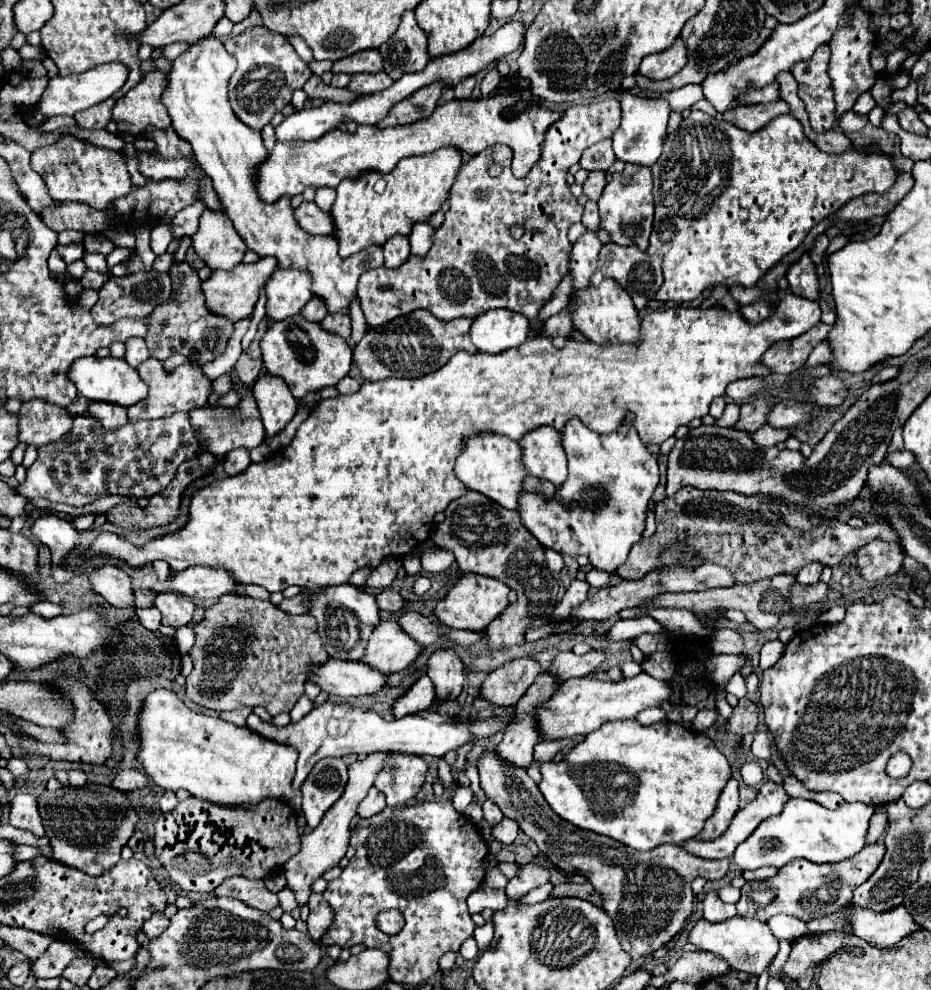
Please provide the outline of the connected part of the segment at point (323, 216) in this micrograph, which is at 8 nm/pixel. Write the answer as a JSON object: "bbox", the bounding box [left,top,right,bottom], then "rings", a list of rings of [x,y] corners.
{"bbox":[296,202,334,234],"rings":[[[314,202],[300,204],[296,208],[296,222],[300,222],[300,228],[308,234],[332,234],[334,224],[328,212],[322,212]]]}

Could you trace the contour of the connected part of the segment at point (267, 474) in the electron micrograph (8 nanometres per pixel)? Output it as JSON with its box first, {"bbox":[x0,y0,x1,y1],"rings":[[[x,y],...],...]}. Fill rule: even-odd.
{"bbox":[90,294,820,592],"rings":[[[786,294],[784,298],[780,298],[776,302],[776,310],[760,324],[748,324],[744,320],[744,316],[740,312],[728,312],[726,308],[668,308],[668,310],[656,310],[644,316],[642,320],[642,342],[640,346],[630,346],[630,344],[612,344],[612,346],[596,346],[594,342],[576,342],[576,340],[568,340],[566,346],[562,350],[552,346],[552,338],[544,338],[544,336],[532,336],[528,338],[524,344],[514,346],[506,352],[500,354],[484,354],[484,352],[476,352],[476,354],[468,354],[468,352],[458,352],[454,354],[454,358],[442,366],[440,370],[422,376],[422,378],[386,378],[380,382],[362,382],[362,388],[352,394],[352,396],[336,396],[330,400],[320,400],[318,408],[300,424],[294,442],[286,448],[282,448],[280,452],[276,452],[272,458],[268,458],[266,462],[260,464],[252,464],[244,474],[240,476],[228,476],[224,480],[216,480],[214,484],[210,484],[208,488],[202,488],[194,494],[192,504],[190,504],[190,522],[174,532],[174,534],[166,534],[162,538],[150,540],[146,546],[136,548],[130,542],[126,542],[124,538],[116,536],[116,534],[100,534],[98,540],[92,544],[90,554],[110,554],[116,556],[118,560],[124,560],[130,566],[142,566],[154,560],[164,560],[170,564],[172,570],[184,570],[188,566],[224,566],[228,568],[240,582],[244,584],[258,584],[264,586],[268,592],[282,592],[288,586],[300,586],[300,588],[312,588],[312,586],[328,586],[328,584],[344,584],[352,572],[360,570],[360,568],[370,568],[374,570],[384,558],[388,556],[402,556],[412,552],[418,542],[422,544],[424,540],[428,540],[428,532],[432,528],[432,520],[434,514],[444,512],[448,508],[448,504],[456,498],[460,498],[462,494],[466,494],[466,486],[456,478],[454,474],[454,464],[456,458],[460,454],[460,450],[464,448],[464,442],[468,436],[472,436],[474,432],[494,432],[494,434],[504,434],[512,440],[524,438],[524,434],[540,428],[540,426],[552,426],[558,432],[562,432],[566,420],[570,418],[578,418],[584,426],[588,426],[590,430],[594,430],[596,434],[610,434],[614,432],[622,422],[624,416],[628,412],[634,414],[634,426],[638,430],[638,434],[642,434],[642,442],[644,446],[648,444],[662,444],[666,438],[670,438],[678,426],[688,424],[694,418],[702,418],[704,414],[708,414],[708,404],[712,402],[712,398],[724,396],[726,386],[734,380],[740,378],[768,378],[772,374],[770,368],[766,368],[762,364],[762,354],[772,348],[778,340],[790,340],[796,338],[800,334],[804,334],[806,330],[810,330],[812,326],[816,326],[820,322],[820,306],[814,300],[796,296],[796,294]]]}

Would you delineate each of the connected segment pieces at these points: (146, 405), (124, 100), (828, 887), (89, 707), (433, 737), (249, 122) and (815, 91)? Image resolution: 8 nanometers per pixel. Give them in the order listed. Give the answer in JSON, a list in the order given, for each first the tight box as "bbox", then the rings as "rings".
[{"bbox":[128,358,212,422],"rings":[[[148,358],[138,366],[140,378],[150,386],[148,398],[144,402],[138,402],[136,406],[128,408],[128,420],[130,422],[140,422],[140,420],[156,420],[170,416],[174,412],[188,412],[194,408],[202,408],[208,402],[208,396],[212,394],[212,380],[202,372],[200,366],[194,362],[182,364],[172,372],[166,372],[162,368],[162,362],[156,358]]]},{"bbox":[112,70,172,136],"rings":[[[156,70],[146,74],[138,86],[124,94],[112,110],[112,120],[118,124],[118,130],[140,136],[148,126],[162,130],[170,128],[172,122],[166,106],[162,104],[164,86],[168,86],[168,78],[164,72]]]},{"bbox":[736,844,884,922],"rings":[[[870,844],[856,854],[856,858],[848,858],[836,864],[814,864],[806,860],[788,862],[782,866],[776,876],[768,880],[746,882],[742,888],[742,896],[736,902],[740,916],[750,916],[762,922],[768,922],[774,914],[792,914],[804,922],[816,920],[824,914],[836,912],[852,900],[854,890],[870,878],[870,874],[878,868],[884,856],[884,844]]]},{"bbox":[18,680,112,764],"rings":[[[62,680],[62,682],[54,682],[60,690],[64,690],[72,702],[74,702],[74,722],[72,726],[64,728],[62,732],[66,734],[68,738],[68,744],[64,746],[50,746],[50,744],[42,744],[42,742],[36,742],[32,738],[24,738],[18,734],[18,740],[22,742],[22,746],[28,750],[28,752],[34,752],[34,754],[42,754],[42,756],[50,756],[52,760],[68,760],[68,762],[86,762],[86,764],[104,764],[108,758],[110,758],[110,752],[112,752],[112,746],[110,746],[110,732],[112,732],[112,724],[110,724],[110,718],[104,710],[104,706],[100,702],[96,702],[92,698],[92,692],[82,684],[82,682],[76,682],[76,680]]]},{"bbox":[248,702,516,788],"rings":[[[324,702],[322,706],[316,706],[310,714],[306,714],[300,722],[290,722],[286,726],[274,726],[272,722],[260,720],[256,714],[248,716],[248,728],[256,734],[276,740],[280,744],[290,744],[298,750],[298,766],[294,776],[294,788],[300,788],[306,776],[310,774],[312,766],[322,758],[342,758],[346,754],[374,754],[374,752],[408,752],[408,754],[420,754],[420,756],[438,756],[442,758],[450,750],[458,750],[460,746],[474,742],[474,740],[486,740],[496,736],[498,732],[504,732],[508,724],[516,720],[516,708],[508,706],[496,706],[480,710],[468,726],[458,722],[460,716],[454,714],[442,714],[434,710],[422,710],[408,714],[398,720],[384,720],[372,710],[362,710],[358,706],[350,704],[334,704]]]},{"bbox":[224,26,312,130],"rings":[[[256,26],[236,38],[228,38],[224,48],[238,62],[238,68],[230,78],[230,106],[236,118],[252,130],[262,130],[270,124],[274,114],[280,112],[282,106],[290,104],[292,92],[300,90],[312,76],[308,64],[296,54],[286,36],[270,32],[262,26]]]},{"bbox":[792,44,836,132],"rings":[[[828,44],[820,46],[810,60],[796,62],[792,66],[792,76],[798,82],[798,96],[806,104],[810,126],[816,132],[826,132],[836,126],[834,114],[834,94],[832,82],[828,78]]]}]

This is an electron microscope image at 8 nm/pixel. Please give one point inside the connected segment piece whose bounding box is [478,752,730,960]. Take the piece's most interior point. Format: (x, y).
(648, 895)

